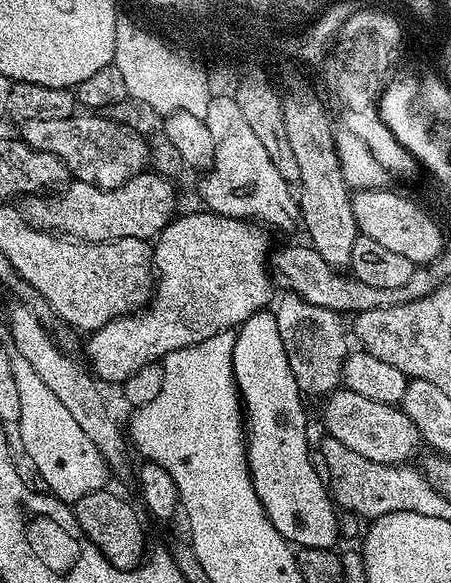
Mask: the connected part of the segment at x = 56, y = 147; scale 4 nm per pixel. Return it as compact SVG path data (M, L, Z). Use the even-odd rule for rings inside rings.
M76 113L56 119L28 119L22 127L23 142L38 151L53 153L53 157L60 159L80 183L88 183L106 191L117 189L134 175L144 174L149 167L146 138L133 128L107 118L103 113Z

